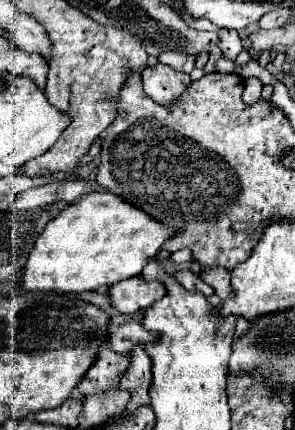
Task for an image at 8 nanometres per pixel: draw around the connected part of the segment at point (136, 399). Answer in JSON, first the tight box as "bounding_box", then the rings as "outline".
{"bounding_box":[120,344,152,412],"outline":[[[144,344],[134,346],[128,356],[130,356],[130,366],[120,378],[120,386],[126,386],[126,390],[130,392],[128,410],[132,412],[142,404],[150,404],[148,388],[152,382],[152,362],[144,352]]]}

